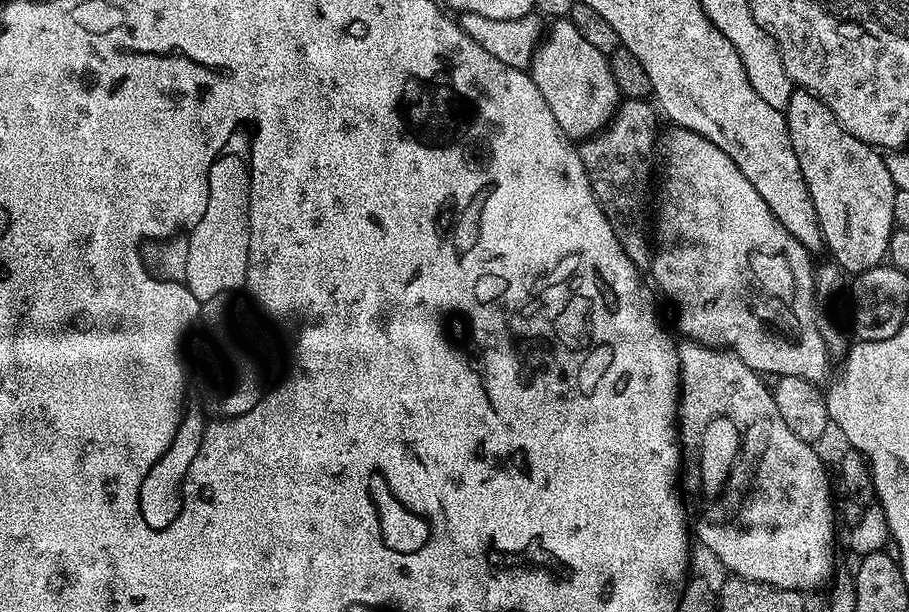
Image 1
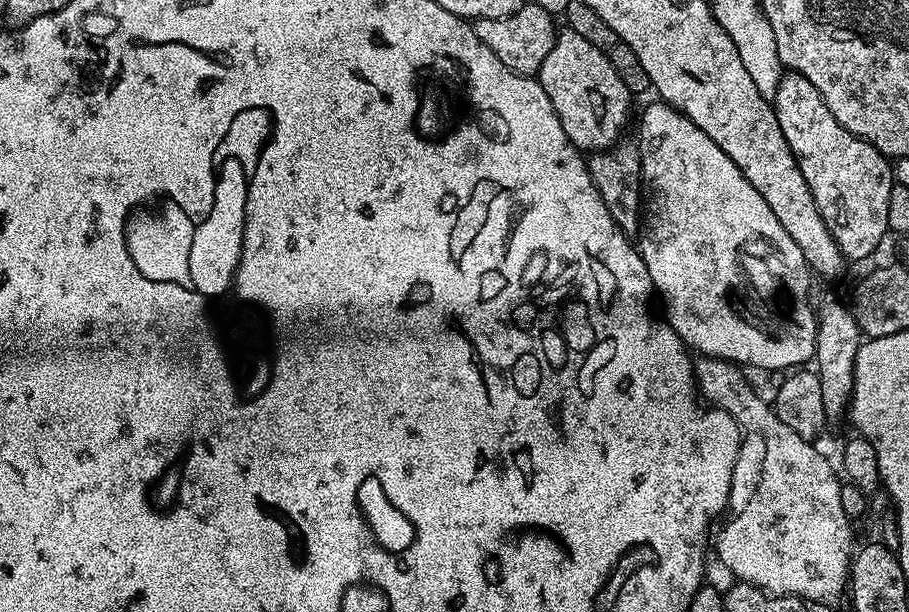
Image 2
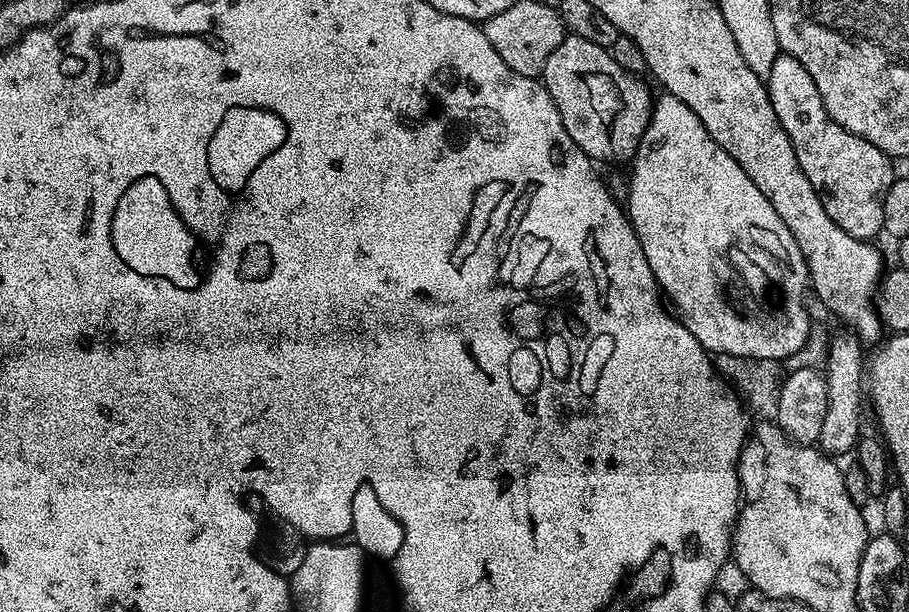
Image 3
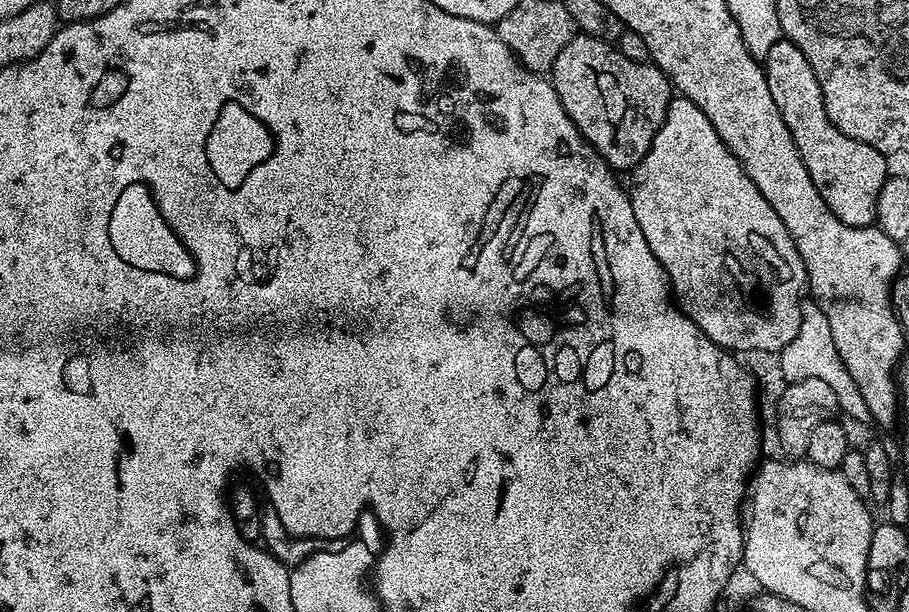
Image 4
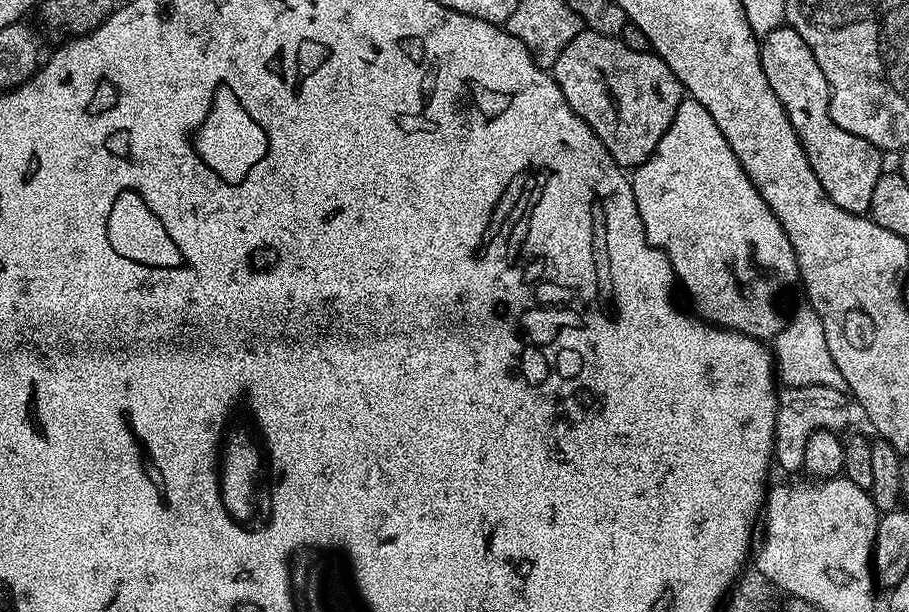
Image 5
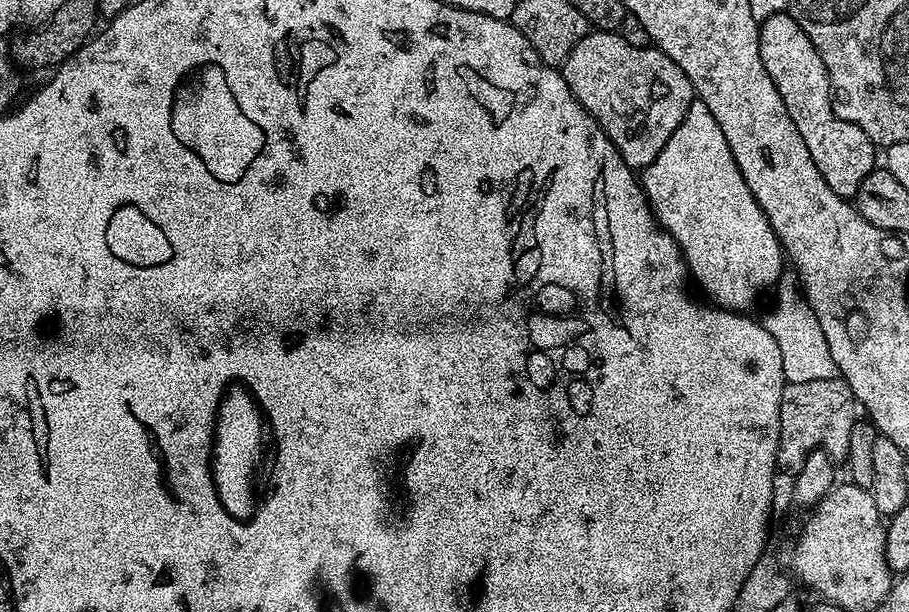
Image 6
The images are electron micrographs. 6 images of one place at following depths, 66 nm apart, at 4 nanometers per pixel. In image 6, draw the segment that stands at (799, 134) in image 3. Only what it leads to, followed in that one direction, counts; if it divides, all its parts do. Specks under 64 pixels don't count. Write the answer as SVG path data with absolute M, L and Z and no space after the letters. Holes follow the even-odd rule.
M783 11L761 23L760 53L762 66L766 66L766 74L770 74L774 86L778 86L786 114L790 114L794 126L798 126L798 134L802 134L802 142L806 142L806 150L810 150L818 174L826 178L826 186L830 186L834 194L855 197L860 184L877 167L878 148L858 126L836 117L834 89L818 50L814 50L795 18Z

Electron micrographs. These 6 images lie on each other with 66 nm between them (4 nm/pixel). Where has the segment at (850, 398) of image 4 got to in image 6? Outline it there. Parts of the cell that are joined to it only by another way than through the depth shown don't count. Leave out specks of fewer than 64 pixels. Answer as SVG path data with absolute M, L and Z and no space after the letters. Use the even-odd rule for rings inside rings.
M784 284L777 290L776 301L773 302L768 317L763 317L762 320L774 342L778 342L784 379L790 384L837 379L836 363L834 358L830 358L830 346L826 346L826 334L822 334L822 326L818 326L814 310L798 291L797 285L793 284Z

